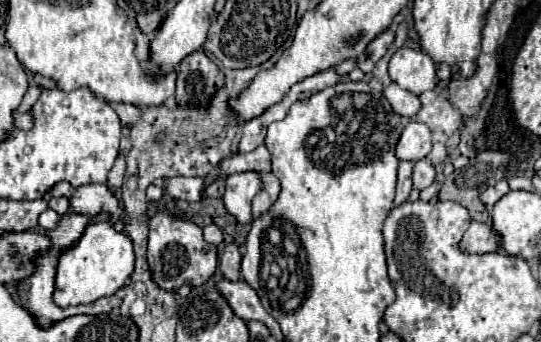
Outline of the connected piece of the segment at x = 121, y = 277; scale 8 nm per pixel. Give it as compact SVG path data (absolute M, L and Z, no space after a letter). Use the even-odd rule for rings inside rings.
M97 220L87 224L83 236L59 254L57 274L55 274L55 292L53 300L57 306L77 306L89 304L103 296L113 296L133 274L135 254L133 242L127 234L115 230L107 220Z

